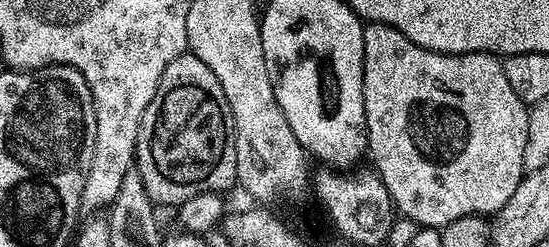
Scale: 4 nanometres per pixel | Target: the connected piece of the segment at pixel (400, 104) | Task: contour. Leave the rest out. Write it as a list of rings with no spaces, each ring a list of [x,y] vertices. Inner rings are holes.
[[[367,23],[362,29],[364,34],[364,74],[362,89],[364,90],[364,114],[366,115],[366,146],[369,159],[374,159],[373,171],[384,182],[395,209],[405,219],[414,220],[423,228],[441,230],[448,222],[456,222],[465,216],[489,217],[496,214],[516,194],[516,186],[524,175],[524,142],[528,142],[528,106],[520,98],[516,98],[516,90],[512,90],[508,77],[502,69],[502,60],[491,56],[488,52],[465,52],[463,56],[447,52],[433,52],[424,46],[416,46],[400,30],[387,24]]]

